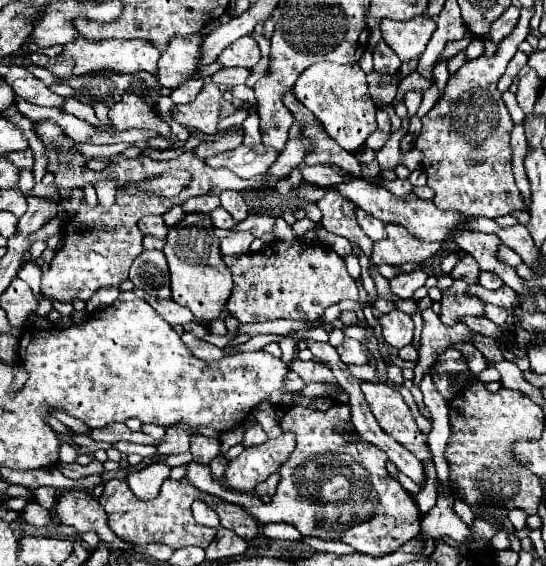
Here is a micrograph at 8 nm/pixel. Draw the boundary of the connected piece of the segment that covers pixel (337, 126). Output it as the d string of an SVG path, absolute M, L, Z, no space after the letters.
M320 61L308 67L294 85L294 95L324 123L330 137L346 151L356 151L364 145L366 137L376 131L376 103L368 93L366 75L358 63L338 65Z

